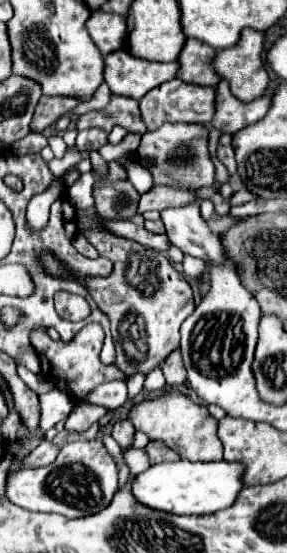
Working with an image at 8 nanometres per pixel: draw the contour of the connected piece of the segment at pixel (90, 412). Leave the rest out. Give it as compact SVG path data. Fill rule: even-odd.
M78 403L78 405L74 405L74 409L70 411L64 429L66 429L68 433L86 431L86 429L88 429L92 423L96 423L104 413L106 413L106 408L100 405Z

